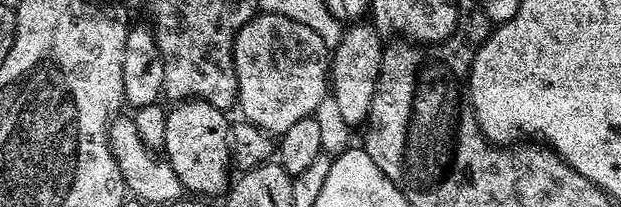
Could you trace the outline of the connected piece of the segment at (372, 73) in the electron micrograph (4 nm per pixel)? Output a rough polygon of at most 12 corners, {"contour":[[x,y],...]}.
{"contour":[[354,22],[332,50],[328,84],[346,124],[367,123],[383,33]]}

